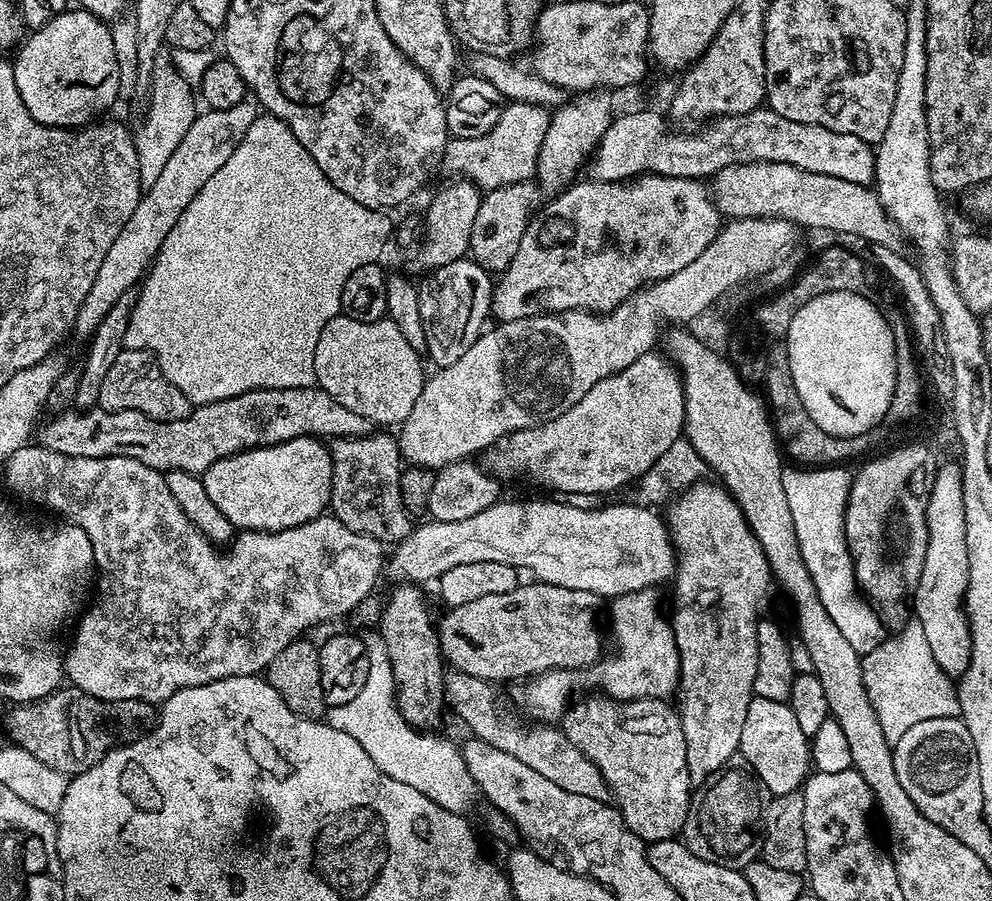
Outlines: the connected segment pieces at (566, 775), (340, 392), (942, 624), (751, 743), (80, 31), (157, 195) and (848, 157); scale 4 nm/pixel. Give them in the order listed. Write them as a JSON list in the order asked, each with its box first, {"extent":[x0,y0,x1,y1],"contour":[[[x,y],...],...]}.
[{"extent":[444,671,610,801],"contour":[[[449,671],[444,678],[444,698],[449,709],[460,715],[460,720],[469,728],[471,735],[477,740],[486,742],[491,748],[502,750],[506,754],[514,754],[518,762],[530,766],[530,770],[538,770],[538,774],[550,778],[554,786],[562,786],[562,790],[570,794],[583,794],[586,798],[607,801],[610,793],[608,783],[594,762],[566,738],[566,734],[556,726],[528,726],[523,728],[516,720],[511,720],[500,709],[500,700],[491,683],[482,678],[474,678],[470,674]]]},{"extent":[314,314,426,426],"contour":[[[343,314],[326,322],[322,338],[318,338],[318,350],[314,350],[314,374],[316,384],[334,402],[370,418],[373,425],[399,426],[414,410],[418,394],[426,379],[426,371],[420,365],[421,353],[406,342],[402,330],[390,319],[378,322],[358,322]]]},{"extent":[910,463,970,678],"contour":[[[941,463],[936,469],[926,506],[926,562],[922,578],[910,603],[922,622],[934,659],[946,675],[958,678],[970,666],[970,626],[964,613],[964,595],[970,578],[970,558],[966,550],[966,506],[962,506],[962,474],[959,463]]]},{"extent":[739,696,810,796],"contour":[[[753,696],[750,710],[746,710],[746,723],[742,726],[739,755],[750,762],[754,774],[760,779],[763,791],[772,796],[801,791],[804,781],[810,775],[810,738],[802,734],[797,720],[794,719],[794,710],[786,702],[770,702],[770,698]]]},{"extent":[12,10,120,128],"contour":[[[69,10],[58,14],[58,18],[46,22],[46,26],[35,29],[19,45],[16,54],[12,69],[18,82],[18,94],[22,94],[26,110],[30,110],[30,114],[46,126],[82,128],[103,117],[103,112],[120,96],[118,58],[115,56],[112,29],[94,14],[83,10]]]},{"extent":[75,98,258,338],"contour":[[[252,98],[238,102],[238,106],[230,106],[230,110],[204,110],[197,115],[190,130],[186,130],[182,142],[178,142],[178,150],[174,150],[166,166],[162,166],[158,182],[147,185],[138,206],[134,206],[134,214],[130,214],[126,226],[122,226],[122,234],[118,234],[110,250],[106,250],[106,258],[102,258],[102,266],[98,266],[94,286],[90,286],[90,294],[86,294],[80,313],[76,315],[75,335],[84,338],[93,336],[102,318],[110,314],[114,302],[118,302],[124,292],[133,291],[143,281],[162,242],[166,242],[166,234],[170,234],[174,222],[182,218],[182,210],[194,202],[198,190],[202,190],[202,186],[206,186],[206,182],[210,182],[210,178],[222,170],[230,154],[238,150],[238,142],[246,138],[246,130],[250,130],[257,115],[258,105]]]},{"extent":[664,106,875,186],"contour":[[[761,106],[745,115],[728,115],[713,117],[699,129],[691,131],[692,140],[684,140],[668,160],[664,160],[664,176],[686,177],[688,179],[706,180],[730,165],[766,161],[771,164],[796,166],[810,173],[827,174],[830,177],[842,178],[856,185],[870,186],[875,181],[875,151],[873,147],[852,134],[838,134],[825,127],[813,124],[793,122],[775,114],[771,108]]]}]

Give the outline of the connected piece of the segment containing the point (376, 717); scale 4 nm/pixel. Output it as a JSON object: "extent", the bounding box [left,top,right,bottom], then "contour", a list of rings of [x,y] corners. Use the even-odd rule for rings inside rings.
{"extent":[327,630,478,814],"contour":[[[368,630],[363,633],[362,639],[370,658],[366,686],[362,686],[358,698],[350,698],[350,702],[342,706],[328,708],[327,724],[334,726],[334,730],[342,730],[342,734],[350,734],[350,738],[354,738],[354,742],[370,754],[374,766],[378,766],[382,774],[390,774],[390,778],[397,782],[414,786],[418,794],[426,794],[430,802],[446,810],[468,814],[472,803],[478,800],[478,789],[474,778],[470,778],[470,770],[466,770],[463,751],[457,745],[455,748],[446,737],[436,736],[440,734],[435,731],[415,728],[402,718],[400,707],[396,705],[394,674],[382,638],[375,631]]]}

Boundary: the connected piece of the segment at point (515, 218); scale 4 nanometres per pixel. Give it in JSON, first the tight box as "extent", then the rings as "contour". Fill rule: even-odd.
{"extent":[469,182,537,272],"contour":[[[531,182],[512,183],[510,186],[489,189],[482,197],[477,217],[470,232],[469,255],[476,264],[489,272],[508,268],[521,245],[522,234],[529,227],[530,212],[536,198],[537,187]]]}

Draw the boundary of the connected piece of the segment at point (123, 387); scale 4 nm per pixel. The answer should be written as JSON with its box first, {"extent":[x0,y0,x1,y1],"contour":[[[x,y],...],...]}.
{"extent":[98,348,194,422],"contour":[[[125,348],[118,358],[114,358],[114,366],[106,370],[102,390],[98,390],[98,407],[107,412],[138,410],[158,422],[174,422],[189,416],[194,406],[186,394],[182,394],[182,390],[178,390],[178,386],[174,386],[166,374],[162,374],[151,352],[143,348]]]}

